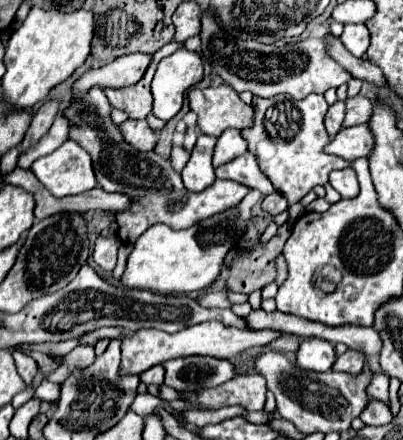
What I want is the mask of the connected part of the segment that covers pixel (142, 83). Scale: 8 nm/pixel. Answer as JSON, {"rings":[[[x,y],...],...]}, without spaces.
{"rings":[[[174,41],[164,45],[164,49],[160,49],[156,55],[152,55],[152,63],[148,65],[144,77],[132,85],[132,87],[124,87],[124,89],[106,89],[106,97],[110,101],[110,105],[114,109],[124,111],[130,119],[144,119],[148,121],[150,129],[162,129],[166,125],[166,121],[160,121],[152,115],[152,91],[150,91],[150,81],[152,75],[156,71],[156,65],[160,63],[160,59],[172,55],[174,51],[178,51],[180,47],[174,47]]]}

